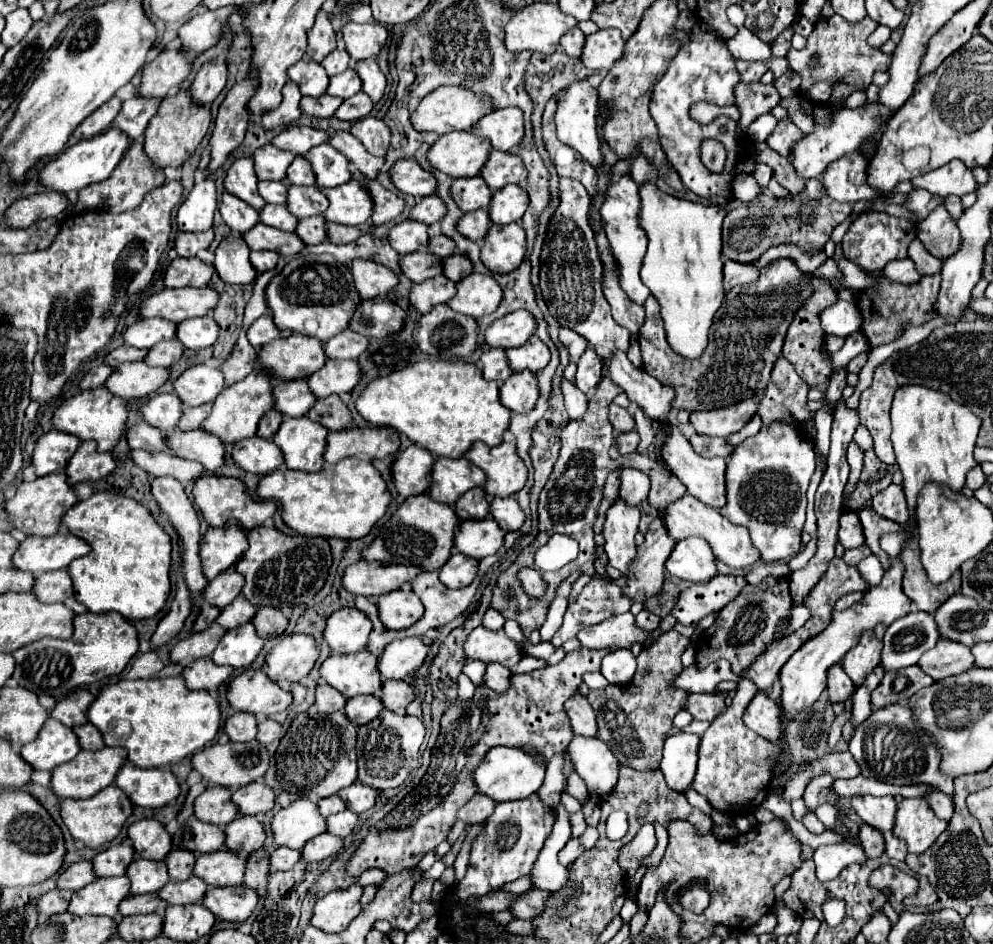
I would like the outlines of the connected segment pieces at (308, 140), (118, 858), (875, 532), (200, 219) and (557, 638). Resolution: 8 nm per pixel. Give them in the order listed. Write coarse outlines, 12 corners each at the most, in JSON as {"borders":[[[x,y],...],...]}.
{"borders":[[[289,127],[271,143],[295,155],[329,141],[327,131]],[[111,845],[91,863],[97,877],[125,875],[135,859],[131,845]],[[871,507],[859,509],[865,543],[883,567],[889,567],[879,537],[905,527],[877,515]],[[199,179],[177,211],[179,231],[213,225],[217,191]],[[607,555],[587,591],[567,607],[551,643],[561,647],[581,629],[627,613],[633,601],[607,575]]]}

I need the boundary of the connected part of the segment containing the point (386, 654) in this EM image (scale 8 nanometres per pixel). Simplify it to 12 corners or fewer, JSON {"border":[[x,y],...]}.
{"border":[[419,637],[383,649],[383,679],[411,679],[427,657]]}

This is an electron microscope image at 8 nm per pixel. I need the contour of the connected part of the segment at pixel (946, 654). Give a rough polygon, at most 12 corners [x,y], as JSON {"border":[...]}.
{"border":[[937,641],[919,661],[935,681],[963,673],[975,661],[969,647]]}

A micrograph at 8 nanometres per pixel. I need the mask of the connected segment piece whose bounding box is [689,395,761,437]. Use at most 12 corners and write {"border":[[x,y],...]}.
{"border":[[757,395],[721,409],[693,411],[701,435],[729,437],[759,411]]}

